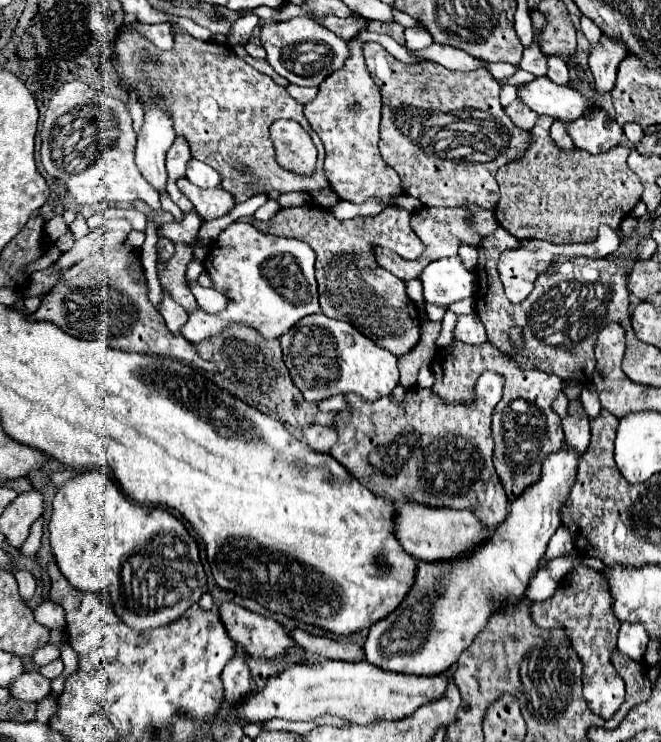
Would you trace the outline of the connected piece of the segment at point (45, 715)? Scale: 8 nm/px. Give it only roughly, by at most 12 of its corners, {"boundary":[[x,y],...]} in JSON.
{"boundary":[[57,694],[39,702],[35,720],[49,722],[57,712]]}

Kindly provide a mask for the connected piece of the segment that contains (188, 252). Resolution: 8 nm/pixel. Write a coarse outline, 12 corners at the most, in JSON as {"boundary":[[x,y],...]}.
{"boundary":[[175,244],[167,262],[157,260],[161,288],[187,312],[197,310],[185,274],[193,250]]}

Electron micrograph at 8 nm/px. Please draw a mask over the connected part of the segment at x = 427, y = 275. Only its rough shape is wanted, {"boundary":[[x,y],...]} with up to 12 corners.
{"boundary":[[441,258],[421,272],[425,302],[449,306],[475,294],[471,272]]}

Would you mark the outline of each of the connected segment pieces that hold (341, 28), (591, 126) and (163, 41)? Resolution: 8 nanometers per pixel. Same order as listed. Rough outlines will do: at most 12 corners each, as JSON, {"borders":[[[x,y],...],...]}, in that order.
{"borders":[[[361,14],[325,18],[325,28],[351,40],[367,24]],[[605,114],[571,122],[567,134],[591,154],[619,144],[623,130]],[[135,20],[141,32],[159,50],[173,48],[171,28],[163,24],[143,24]]]}

